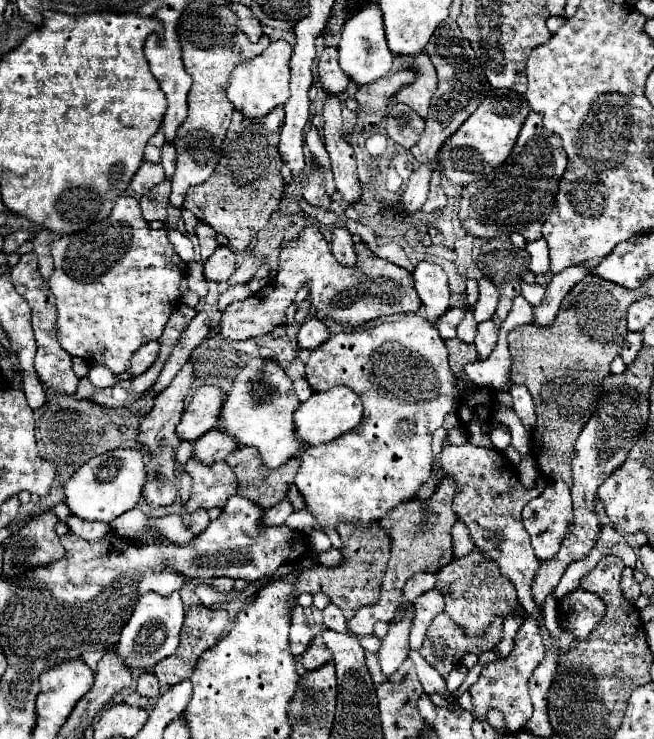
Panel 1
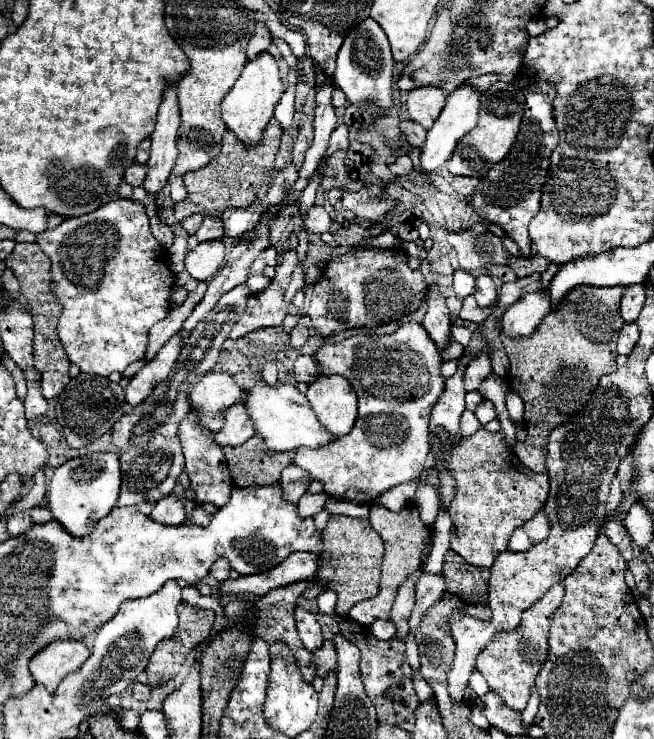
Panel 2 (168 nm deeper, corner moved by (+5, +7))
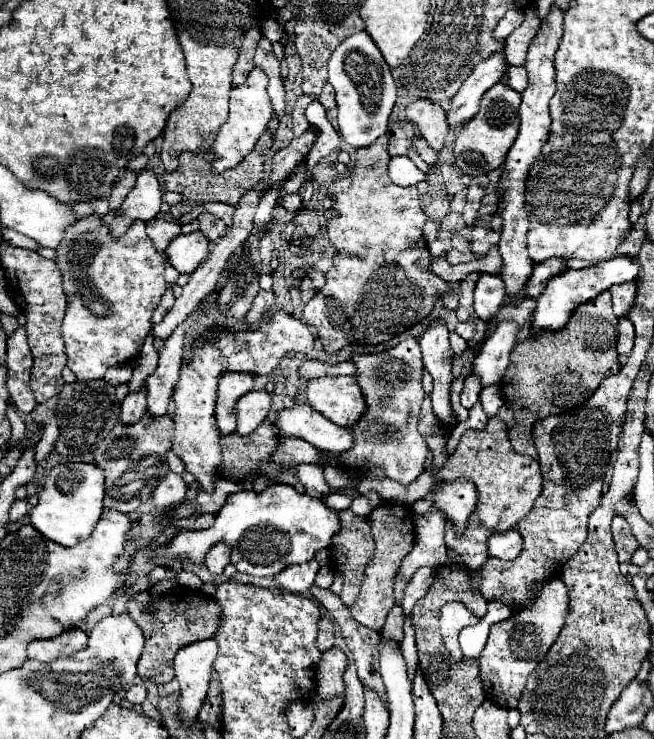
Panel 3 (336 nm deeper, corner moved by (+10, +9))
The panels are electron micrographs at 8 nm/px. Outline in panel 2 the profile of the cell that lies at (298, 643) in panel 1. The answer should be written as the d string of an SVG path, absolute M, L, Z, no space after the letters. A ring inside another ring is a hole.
M295 607L295 623L297 623L297 633L301 637L301 643L307 651L315 651L323 643L321 627L317 623L317 617L303 607Z

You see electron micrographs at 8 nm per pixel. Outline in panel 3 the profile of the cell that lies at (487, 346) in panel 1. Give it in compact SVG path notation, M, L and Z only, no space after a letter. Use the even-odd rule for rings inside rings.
M468 377L466 383L464 383L464 389L462 389L462 395L460 395L460 403L464 409L472 409L474 403L478 401L478 395L480 395L480 385L476 385L476 377Z

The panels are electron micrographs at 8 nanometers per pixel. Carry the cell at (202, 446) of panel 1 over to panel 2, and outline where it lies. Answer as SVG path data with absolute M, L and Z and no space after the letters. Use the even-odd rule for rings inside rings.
M235 403L233 407L227 409L225 413L225 423L221 427L221 431L215 433L215 443L225 447L225 445L241 445L245 443L249 437L253 437L253 425L249 423L249 415L245 415L245 405L243 403Z

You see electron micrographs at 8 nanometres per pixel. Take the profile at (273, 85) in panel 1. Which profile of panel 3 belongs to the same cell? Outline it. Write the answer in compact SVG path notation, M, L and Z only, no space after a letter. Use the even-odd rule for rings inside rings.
M256 67L256 69L252 69L252 73L248 75L244 85L232 89L230 117L222 125L214 145L210 147L210 151L212 151L212 171L224 173L228 169L234 169L254 149L256 141L260 139L260 135L264 133L268 121L272 119L272 105L270 105L268 93L266 93L266 85L268 85L266 73Z

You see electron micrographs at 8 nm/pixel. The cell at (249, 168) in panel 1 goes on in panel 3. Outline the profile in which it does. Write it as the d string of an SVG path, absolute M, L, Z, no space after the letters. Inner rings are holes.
M266 131L260 141L254 147L254 153L250 153L236 169L230 169L228 173L208 173L208 153L180 153L178 155L178 169L174 173L164 175L164 187L176 193L184 195L184 201L170 207L170 215L174 219L180 219L184 213L188 213L190 209L194 209L200 203L210 203L210 201L218 201L218 203L228 203L228 205L238 205L238 199L254 189L258 183L262 183L264 179L264 171L266 171L266 163L270 161L270 149L272 149L272 141L274 137Z

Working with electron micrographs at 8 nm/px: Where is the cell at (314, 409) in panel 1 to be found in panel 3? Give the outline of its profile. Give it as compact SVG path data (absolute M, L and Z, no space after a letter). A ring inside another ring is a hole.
M354 377L310 379L306 397L316 411L336 425L354 425L368 409L364 393Z

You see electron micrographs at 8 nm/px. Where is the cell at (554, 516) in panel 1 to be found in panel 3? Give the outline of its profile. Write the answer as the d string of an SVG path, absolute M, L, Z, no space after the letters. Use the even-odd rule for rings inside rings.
M504 531L504 533L494 533L488 539L488 555L496 557L496 559L514 559L516 555L520 555L522 549L522 541L520 541L520 533L512 531Z

